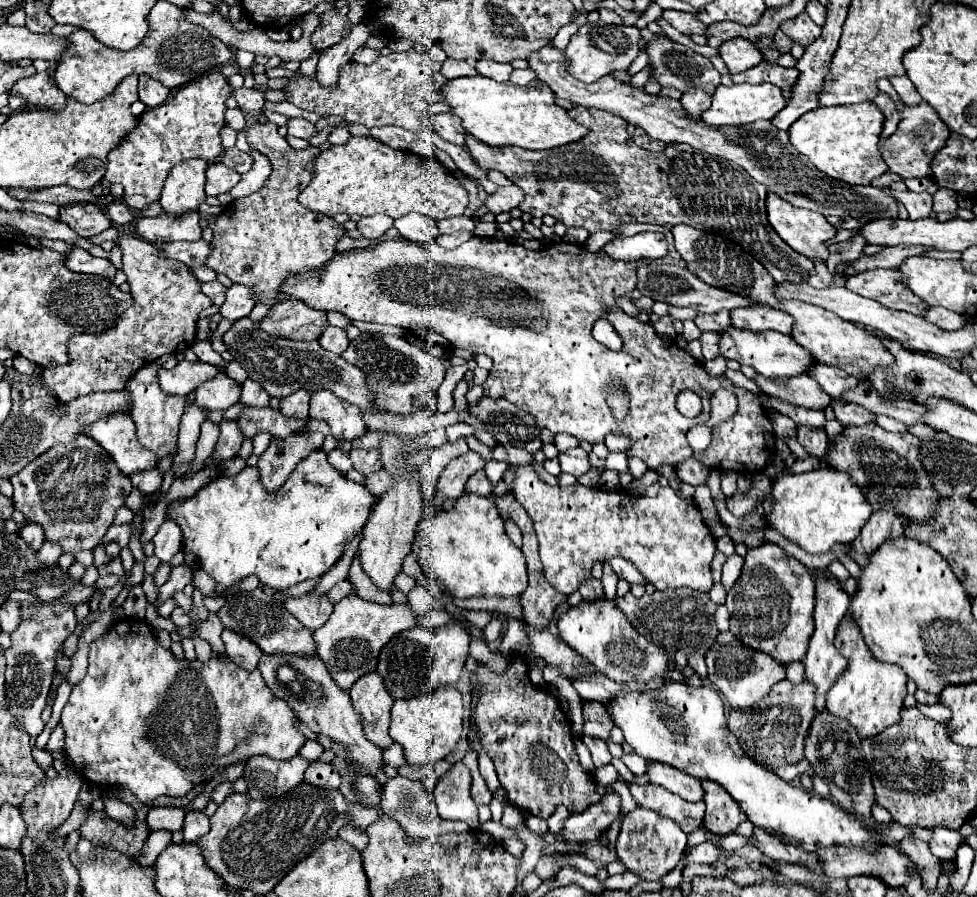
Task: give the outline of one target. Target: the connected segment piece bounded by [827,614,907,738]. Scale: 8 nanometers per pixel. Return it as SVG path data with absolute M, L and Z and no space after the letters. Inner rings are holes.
M849 614L843 616L843 620L837 628L835 646L847 658L849 664L837 676L833 686L827 690L827 710L831 714L837 714L837 716L843 716L845 720L849 720L861 738L875 736L875 734L883 732L887 726L897 724L901 720L899 710L903 706L903 698L907 696L905 672L895 664L887 664L887 662L873 658L873 654L869 652L865 640L861 636L859 626L855 624L855 620Z

